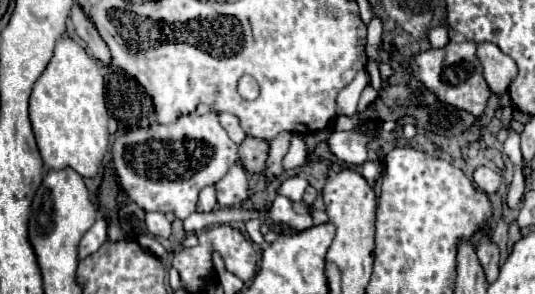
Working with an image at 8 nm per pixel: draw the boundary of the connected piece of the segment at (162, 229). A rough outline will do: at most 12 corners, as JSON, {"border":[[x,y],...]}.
{"border":[[160,212],[146,214],[148,234],[168,238],[170,222]]}

